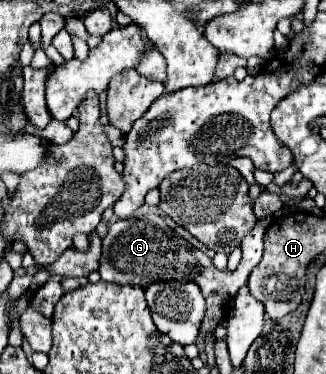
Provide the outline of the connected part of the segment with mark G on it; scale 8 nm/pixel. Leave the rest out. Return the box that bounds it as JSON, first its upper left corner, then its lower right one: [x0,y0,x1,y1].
[98,214,272,336]

